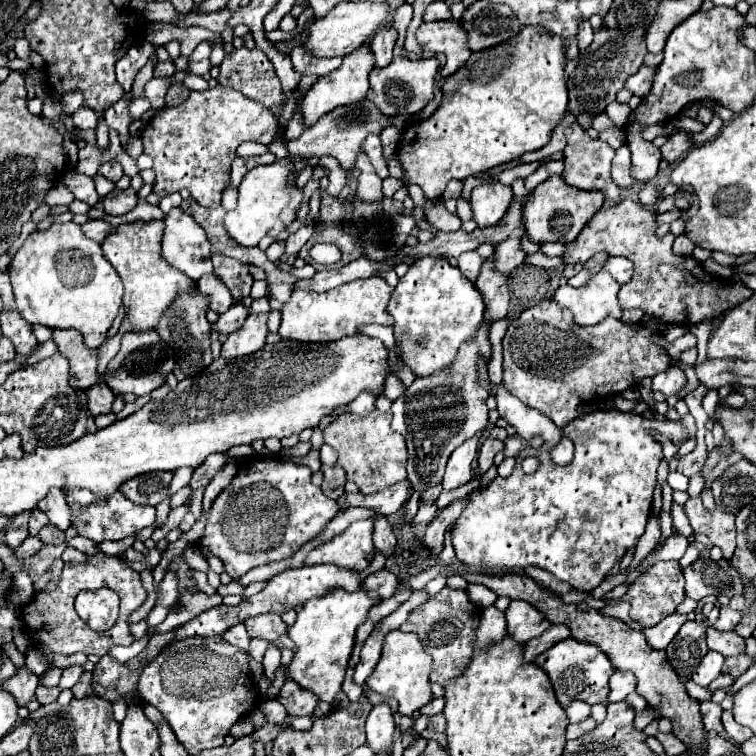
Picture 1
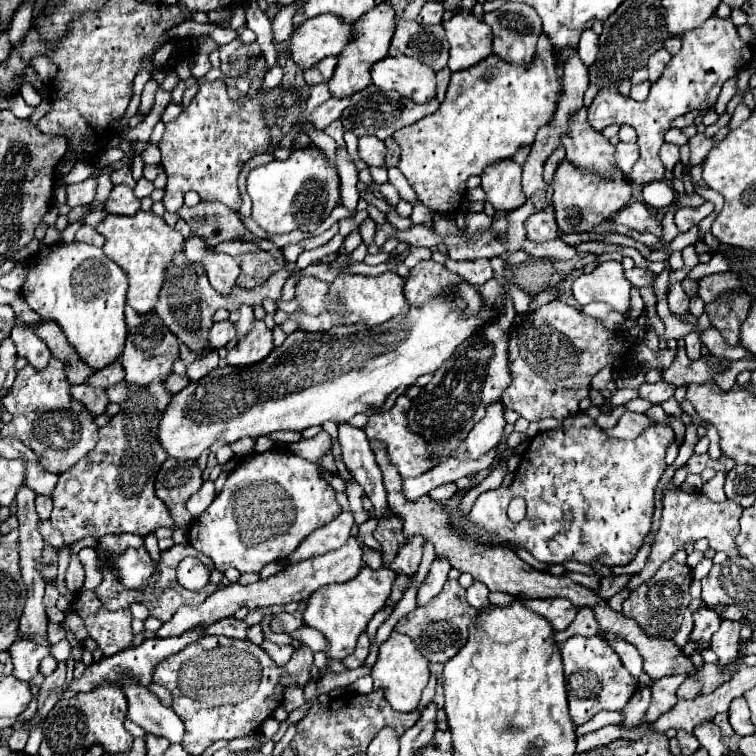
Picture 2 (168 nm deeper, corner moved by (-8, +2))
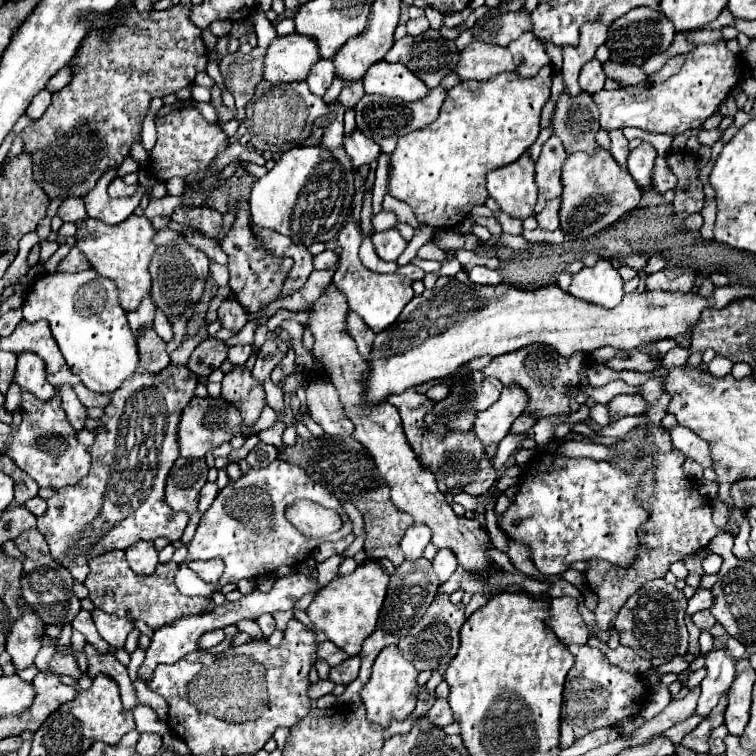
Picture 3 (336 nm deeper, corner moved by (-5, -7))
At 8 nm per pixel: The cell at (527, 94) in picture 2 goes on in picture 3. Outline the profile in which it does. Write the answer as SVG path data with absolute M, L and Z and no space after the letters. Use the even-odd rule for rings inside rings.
M545 66L533 78L521 78L515 72L505 72L487 82L463 80L453 86L447 92L439 118L427 128L415 130L397 142L397 148L391 154L391 178L387 192L407 202L413 208L417 220L423 224L443 230L459 226L473 206L485 202L485 174L515 162L537 140L541 130L541 108L551 94L551 74L551 66Z

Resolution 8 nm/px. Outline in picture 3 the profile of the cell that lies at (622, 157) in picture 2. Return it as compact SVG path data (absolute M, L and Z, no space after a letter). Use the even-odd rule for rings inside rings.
M611 130L609 132L611 138L611 154L617 160L617 164L621 168L627 166L627 156L629 156L629 148L627 148L627 138L621 134L621 130Z

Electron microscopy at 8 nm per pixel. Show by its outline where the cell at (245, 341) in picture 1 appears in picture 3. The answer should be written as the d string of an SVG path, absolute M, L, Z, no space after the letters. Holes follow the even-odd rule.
M235 364L233 370L225 374L221 386L223 398L241 410L243 424L253 426L265 406L263 384L251 376L251 370L245 364Z

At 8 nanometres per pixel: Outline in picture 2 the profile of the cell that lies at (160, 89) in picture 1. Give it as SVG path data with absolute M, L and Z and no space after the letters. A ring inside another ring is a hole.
M198 53L198 55L192 59L192 75L194 75L196 79L200 79L200 77L204 77L208 71L210 71L210 61L208 61L208 55Z

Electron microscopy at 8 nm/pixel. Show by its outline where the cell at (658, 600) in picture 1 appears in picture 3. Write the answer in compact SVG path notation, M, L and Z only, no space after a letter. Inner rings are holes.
M651 580L645 582L643 588L625 602L621 612L613 620L613 626L619 630L623 646L633 648L639 656L651 660L653 666L661 666L687 652L689 634L683 620L685 608L687 598L681 590L677 590L673 584L667 584L665 580Z

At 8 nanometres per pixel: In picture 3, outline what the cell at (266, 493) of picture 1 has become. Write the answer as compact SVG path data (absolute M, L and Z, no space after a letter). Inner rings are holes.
M273 460L267 468L251 468L247 474L241 474L239 480L229 482L223 490L219 490L211 508L201 516L197 532L187 546L187 562L221 558L225 562L225 572L219 580L219 586L227 582L239 582L243 578L255 578L263 572L275 572L279 566L301 564L321 542L327 540L307 538L285 518L287 506L291 506L299 498L309 498L341 514L343 526L337 534L331 536L331 540L339 540L351 532L351 520L343 512L339 500L327 488L309 480L309 474L303 468L297 468L295 464L283 460ZM269 522L277 522L277 528L267 528Z

